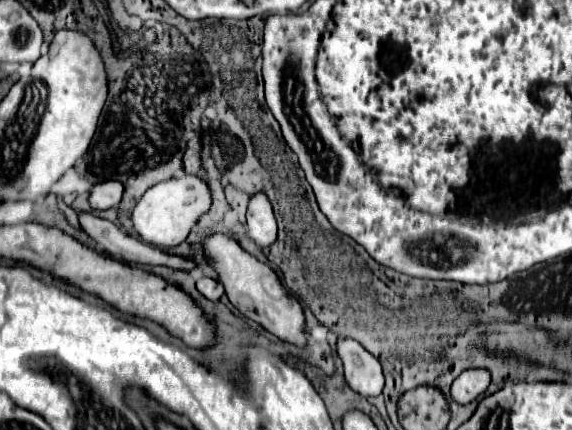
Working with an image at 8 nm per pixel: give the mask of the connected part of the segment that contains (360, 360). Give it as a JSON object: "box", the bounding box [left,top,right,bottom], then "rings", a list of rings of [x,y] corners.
{"box":[338,339,384,397],"rings":[[[338,339],[338,355],[344,361],[346,383],[362,397],[378,397],[384,389],[380,361],[352,339]]]}

